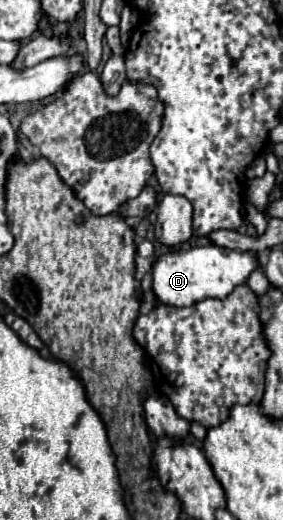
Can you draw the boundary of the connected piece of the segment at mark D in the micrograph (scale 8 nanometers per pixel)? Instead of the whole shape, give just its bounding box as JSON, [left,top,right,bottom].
[152,245,258,307]

